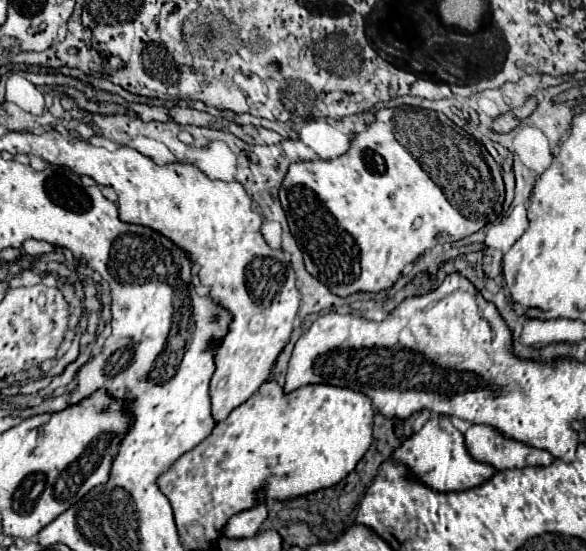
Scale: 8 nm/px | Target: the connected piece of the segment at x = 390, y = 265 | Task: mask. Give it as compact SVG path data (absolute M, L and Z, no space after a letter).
M398 106L398 108L382 108L376 112L376 120L364 130L352 136L350 148L346 154L332 158L332 160L312 160L312 162L296 162L290 164L288 174L282 182L280 188L280 202L282 208L288 216L290 232L298 240L298 246L304 252L304 264L310 274L314 274L320 282L324 282L328 288L332 288L334 294L338 296L348 296L354 292L380 292L388 290L400 276L402 268L410 262L414 262L422 252L434 248L438 242L452 242L466 238L480 228L484 228L488 222L496 220L502 202L504 202L504 182L500 174L500 166L486 156L482 148L478 148L472 142L472 136L466 134L460 126L456 126L448 116L434 112L434 110L422 110L422 108L412 108L412 106Z

